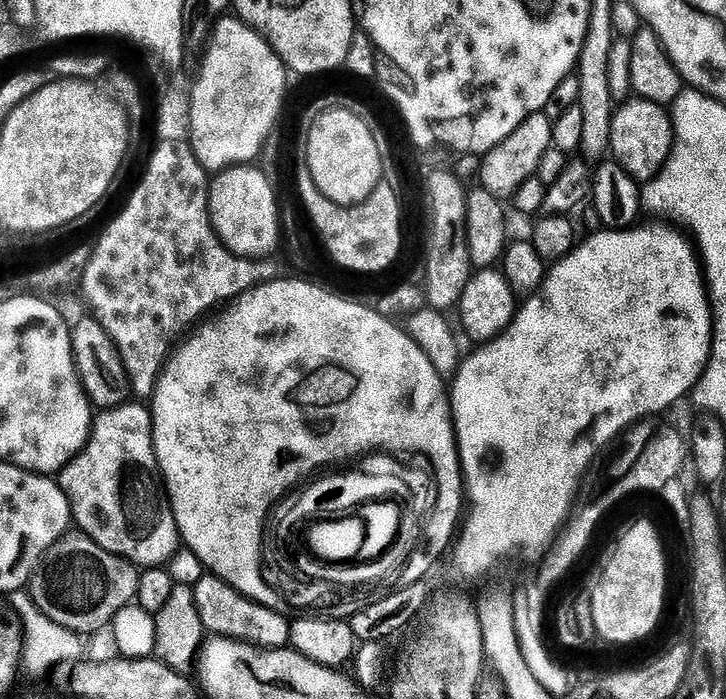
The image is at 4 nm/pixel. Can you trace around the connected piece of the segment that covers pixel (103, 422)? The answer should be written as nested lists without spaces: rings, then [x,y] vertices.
[[[125,402],[119,404],[116,408],[101,411],[99,415],[93,419],[92,432],[88,436],[88,443],[85,444],[84,449],[80,451],[73,460],[60,469],[58,473],[58,483],[72,507],[72,519],[75,527],[79,529],[83,535],[89,536],[98,546],[102,546],[102,550],[106,550],[115,556],[120,556],[123,560],[129,560],[132,564],[147,570],[167,565],[169,563],[167,560],[170,559],[179,548],[182,548],[182,541],[180,539],[180,531],[176,525],[176,519],[172,513],[172,504],[168,500],[168,489],[164,487],[164,477],[160,475],[160,463],[156,460],[156,451],[154,450],[154,442],[152,441],[152,413],[145,405],[143,408],[140,404],[143,403]]]

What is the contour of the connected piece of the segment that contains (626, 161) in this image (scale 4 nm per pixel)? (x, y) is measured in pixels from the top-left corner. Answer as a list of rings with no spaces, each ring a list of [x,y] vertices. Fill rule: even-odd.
[[[632,98],[614,111],[608,138],[609,155],[640,182],[651,180],[668,159],[672,148],[672,124],[669,113],[649,100]]]

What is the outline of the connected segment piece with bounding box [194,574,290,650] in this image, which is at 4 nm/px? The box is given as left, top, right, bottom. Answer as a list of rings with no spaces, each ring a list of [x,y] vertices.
[[[204,574],[200,581],[195,582],[194,589],[201,622],[213,637],[237,640],[263,650],[289,647],[289,617],[247,600],[241,592],[234,590],[225,580],[219,580],[211,574]]]

